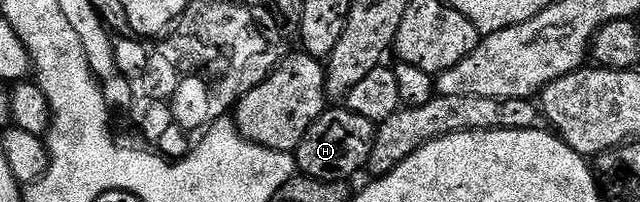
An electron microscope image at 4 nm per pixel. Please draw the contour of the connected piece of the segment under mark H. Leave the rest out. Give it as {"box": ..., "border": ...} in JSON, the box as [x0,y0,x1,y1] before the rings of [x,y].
{"box":[296,108,377,182],"border":[[[348,108],[326,109],[325,113],[319,116],[319,120],[311,124],[307,136],[303,136],[296,148],[298,171],[306,178],[324,182],[343,182],[352,179],[352,174],[364,171],[368,167],[376,136],[377,126],[371,120],[351,112]]]}

